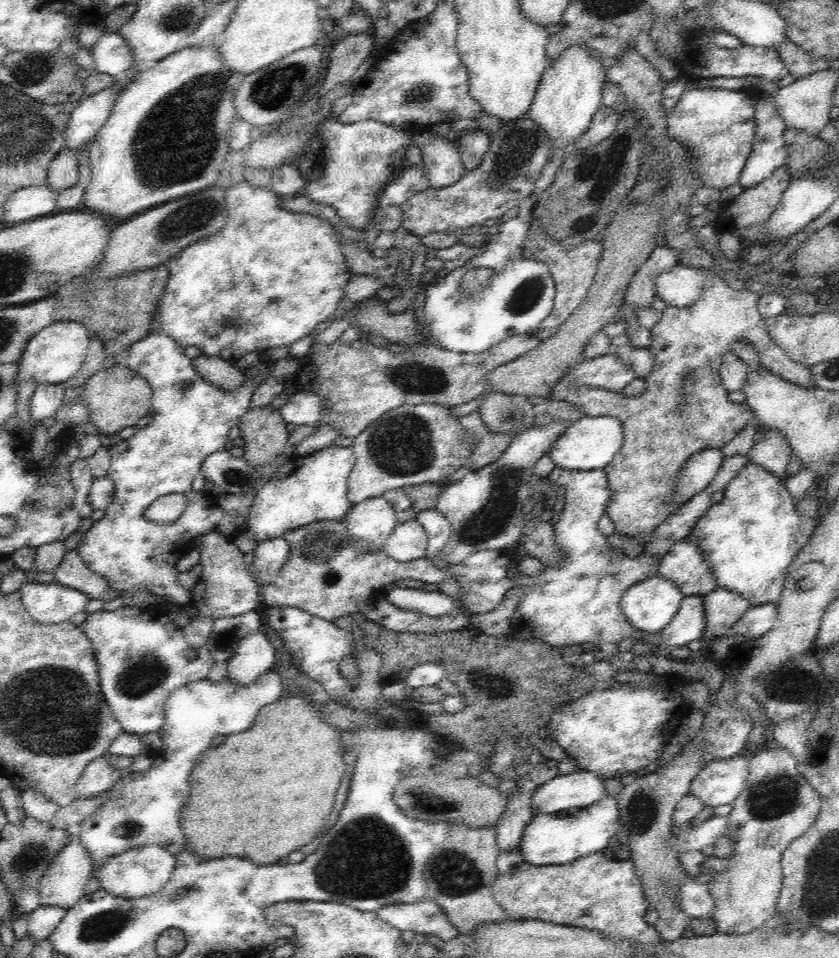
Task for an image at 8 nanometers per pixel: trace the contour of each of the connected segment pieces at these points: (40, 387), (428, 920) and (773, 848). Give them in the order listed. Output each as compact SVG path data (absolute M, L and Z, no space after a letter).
M36 383L35 393L30 401L32 420L43 420L54 416L56 411L64 405L62 401L64 391L62 383Z
M428 897L426 900L418 900L418 902L380 908L378 918L400 932L433 934L442 940L450 940L456 935L456 929L449 923L441 906Z
M778 746L756 751L748 758L748 777L744 782L740 795L732 800L732 810L726 817L728 837L732 840L730 862L722 872L714 873L714 878L708 882L708 889L714 897L714 910L711 917L717 927L717 932L748 934L762 927L767 919L777 910L777 900L781 891L783 872L781 858L783 852L793 840L805 834L814 824L820 808L821 798L814 787L803 776L804 768L794 758L794 755Z

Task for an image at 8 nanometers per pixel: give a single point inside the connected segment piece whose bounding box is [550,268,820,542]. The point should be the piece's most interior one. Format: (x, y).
(684, 408)

